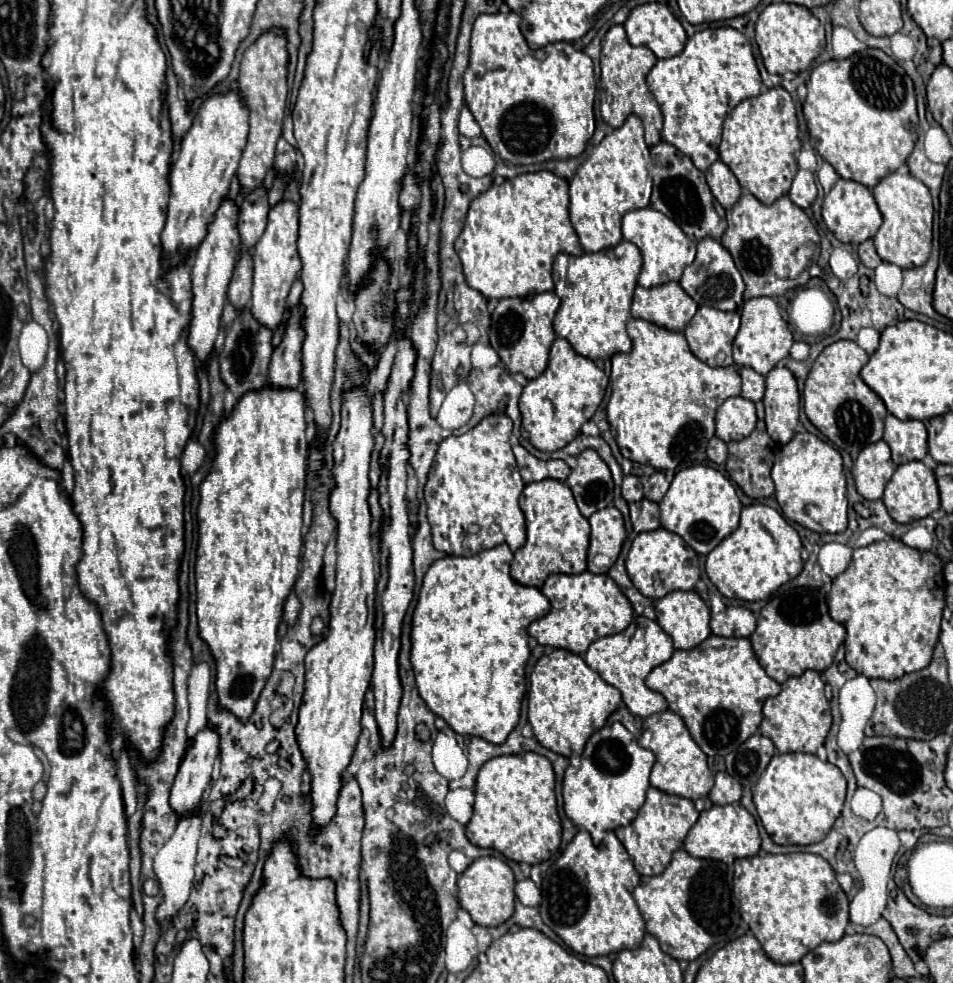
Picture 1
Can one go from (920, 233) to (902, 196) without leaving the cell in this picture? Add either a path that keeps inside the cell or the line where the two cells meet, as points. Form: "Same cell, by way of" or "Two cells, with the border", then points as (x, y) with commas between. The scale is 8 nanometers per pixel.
Same cell, by way of (908, 208)

